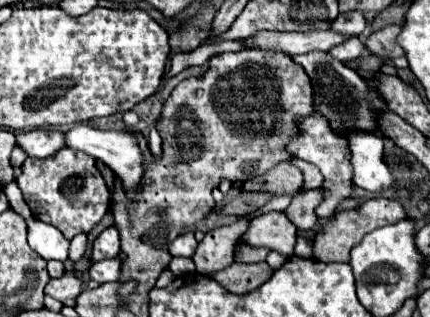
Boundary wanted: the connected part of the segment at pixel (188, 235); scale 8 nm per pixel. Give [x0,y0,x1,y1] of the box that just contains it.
[169,231,197,255]

